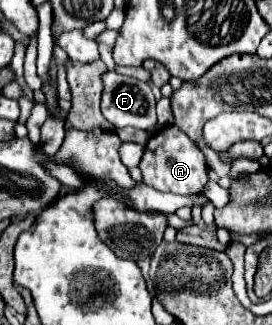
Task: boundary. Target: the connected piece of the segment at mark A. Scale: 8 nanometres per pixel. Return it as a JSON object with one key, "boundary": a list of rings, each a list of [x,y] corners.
{"boundary":[[[167,125],[157,129],[147,147],[145,155],[141,157],[139,169],[143,173],[143,183],[151,185],[157,191],[169,191],[177,195],[191,195],[191,193],[201,193],[203,187],[207,185],[207,161],[205,155],[199,151],[199,147],[175,125]]]}

